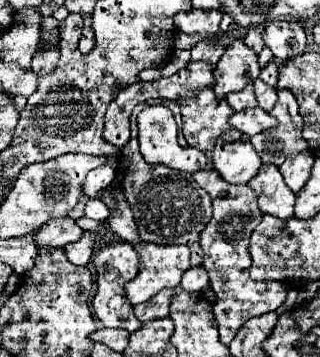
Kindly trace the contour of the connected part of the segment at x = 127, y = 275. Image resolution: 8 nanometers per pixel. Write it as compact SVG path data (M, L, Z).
M125 241L105 243L95 251L93 263L97 269L97 293L93 299L95 315L99 317L103 327L119 327L119 329L127 329L129 333L137 331L141 327L141 321L135 319L133 305L129 303L129 299L125 295L125 283L137 275L139 255L137 255L135 247L131 243L125 243Z

